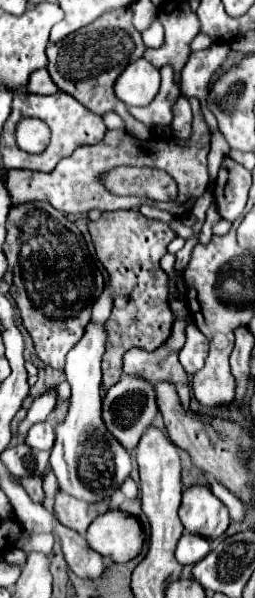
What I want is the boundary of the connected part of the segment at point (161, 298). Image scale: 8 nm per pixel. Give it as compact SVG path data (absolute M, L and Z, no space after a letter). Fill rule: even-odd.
M139 211L103 213L99 221L89 223L89 233L91 233L99 261L103 263L103 267L109 273L109 285L115 289L113 311L111 311L111 317L107 321L107 327L109 327L109 339L105 345L107 351L103 355L103 385L111 387L121 377L121 357L127 349L141 347L145 351L155 351L171 335L173 313L171 313L169 301L167 301L167 293L169 293L167 291L167 273L159 267L159 259L167 253L167 245L175 239L175 233L169 229L167 223L147 219Z

